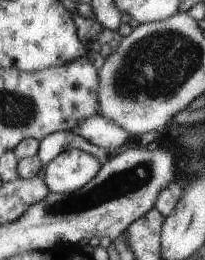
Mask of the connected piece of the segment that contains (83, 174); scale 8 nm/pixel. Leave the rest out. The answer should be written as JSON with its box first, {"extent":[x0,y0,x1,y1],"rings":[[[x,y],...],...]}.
{"extent":[44,149,102,192],"rings":[[[70,149],[52,158],[44,170],[50,192],[74,192],[88,184],[102,166],[97,156],[83,150]]]}

